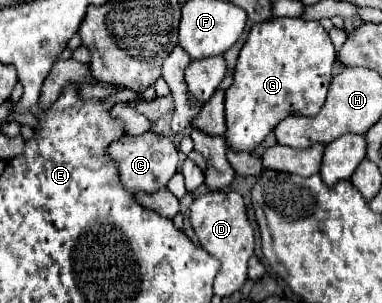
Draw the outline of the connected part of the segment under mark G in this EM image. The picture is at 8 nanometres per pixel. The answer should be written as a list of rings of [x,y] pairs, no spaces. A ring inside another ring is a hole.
[[[274,17],[258,25],[252,25],[248,39],[238,55],[234,83],[226,89],[226,133],[224,139],[228,147],[236,153],[252,153],[264,137],[288,115],[316,115],[326,99],[328,85],[332,81],[332,65],[336,61],[336,51],[328,37],[328,31],[320,21],[304,21],[302,17]]]

